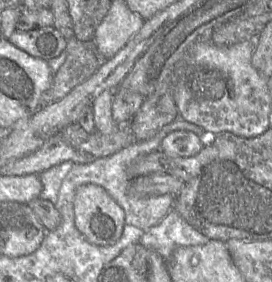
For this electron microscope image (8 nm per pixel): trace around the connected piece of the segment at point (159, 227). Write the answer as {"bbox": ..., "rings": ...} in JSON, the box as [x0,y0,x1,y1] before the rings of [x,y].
{"bbox":[138,208,209,261],"rings":[[[172,208],[158,224],[144,231],[138,244],[169,261],[176,248],[204,245],[209,241],[209,238],[194,229]]]}

